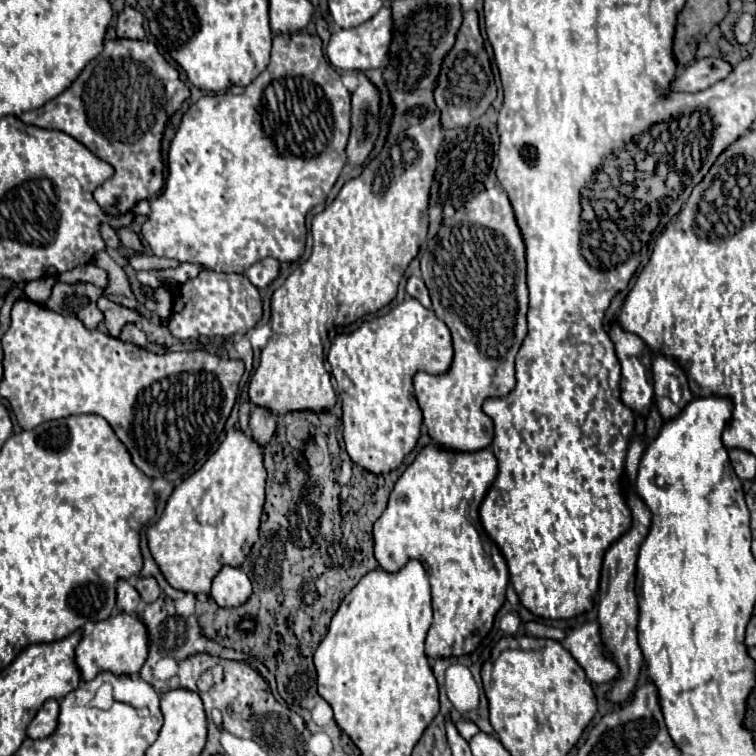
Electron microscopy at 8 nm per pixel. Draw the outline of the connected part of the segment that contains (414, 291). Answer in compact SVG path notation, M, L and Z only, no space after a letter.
M412 276L412 278L408 280L408 284L406 284L406 292L408 292L412 298L416 298L422 306L432 308L432 302L430 302L430 296L428 296L428 288L424 286L422 278Z

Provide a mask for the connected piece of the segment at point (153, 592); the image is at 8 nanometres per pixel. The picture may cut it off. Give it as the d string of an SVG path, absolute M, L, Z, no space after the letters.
M134 578L132 584L136 586L136 590L140 590L140 598L146 604L156 602L156 598L160 596L160 588L158 588L154 578Z

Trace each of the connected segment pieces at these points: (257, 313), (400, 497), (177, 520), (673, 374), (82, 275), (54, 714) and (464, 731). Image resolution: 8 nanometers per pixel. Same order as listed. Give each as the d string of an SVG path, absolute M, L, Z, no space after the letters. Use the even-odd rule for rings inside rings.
M204 270L194 280L178 286L170 316L170 330L176 338L188 340L198 336L246 334L262 316L262 300L256 286L244 274L218 274Z
M428 444L398 478L390 494L388 508L374 524L374 556L384 572L402 570L410 560L418 560L428 574L434 608L434 622L426 636L428 658L438 660L472 654L490 634L494 618L504 604L508 568L498 546L486 536L478 518L480 502L496 478L496 464L498 462L490 448L478 452L450 452Z
M230 430L218 450L206 460L206 464L180 486L176 486L160 520L146 530L150 554L172 588L192 592L196 596L210 594L212 580L222 566L240 568L244 564L252 544L258 540L258 526L264 506L264 484L266 470L262 464L262 448L244 432Z
M656 356L652 362L654 372L654 396L658 412L664 418L672 418L672 414L680 414L688 402L692 402L692 392L688 388L686 374L674 364L674 360Z
M84 264L84 266L78 266L76 270L68 270L68 272L60 274L58 278L62 282L68 282L68 284L72 284L72 282L90 282L90 284L102 288L108 282L108 272L104 268L94 266L94 264Z
M48 700L42 704L42 708L28 724L28 730L26 730L28 738L46 738L56 730L56 724L58 724L58 702Z
M456 722L456 728L466 742L470 742L474 738L474 734L478 732L478 726L474 722Z

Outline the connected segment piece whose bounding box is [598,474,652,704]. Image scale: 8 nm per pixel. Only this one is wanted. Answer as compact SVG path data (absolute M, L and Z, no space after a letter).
M626 474L622 478L622 488L626 494L628 508L632 512L632 528L626 534L622 534L604 554L604 566L602 566L602 578L600 578L600 604L598 604L598 622L600 622L602 640L606 644L606 656L610 656L620 668L620 676L610 692L610 698L616 704L630 700L640 666L644 662L642 650L638 644L638 630L636 630L638 612L640 612L638 598L636 598L636 558L640 552L640 544L648 536L648 530L652 524L652 514L648 514L648 508L644 506L644 502L630 488Z

